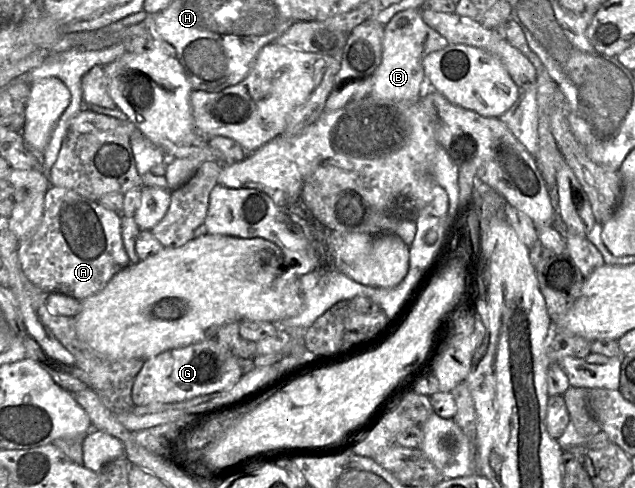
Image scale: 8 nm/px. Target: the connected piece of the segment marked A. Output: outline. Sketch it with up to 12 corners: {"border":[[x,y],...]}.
{"border":[[51,186],[25,276],[83,301],[131,264],[122,215]]}

